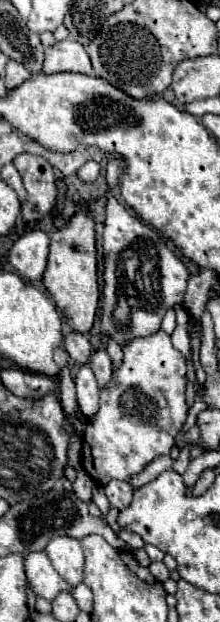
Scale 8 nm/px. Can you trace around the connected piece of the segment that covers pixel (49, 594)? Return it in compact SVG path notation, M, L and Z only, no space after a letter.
M44 552L28 554L24 566L26 566L28 582L30 582L32 590L36 592L36 596L42 596L48 602L52 602L60 592L72 590L72 586L68 582L64 582L62 576L52 568L52 564Z

